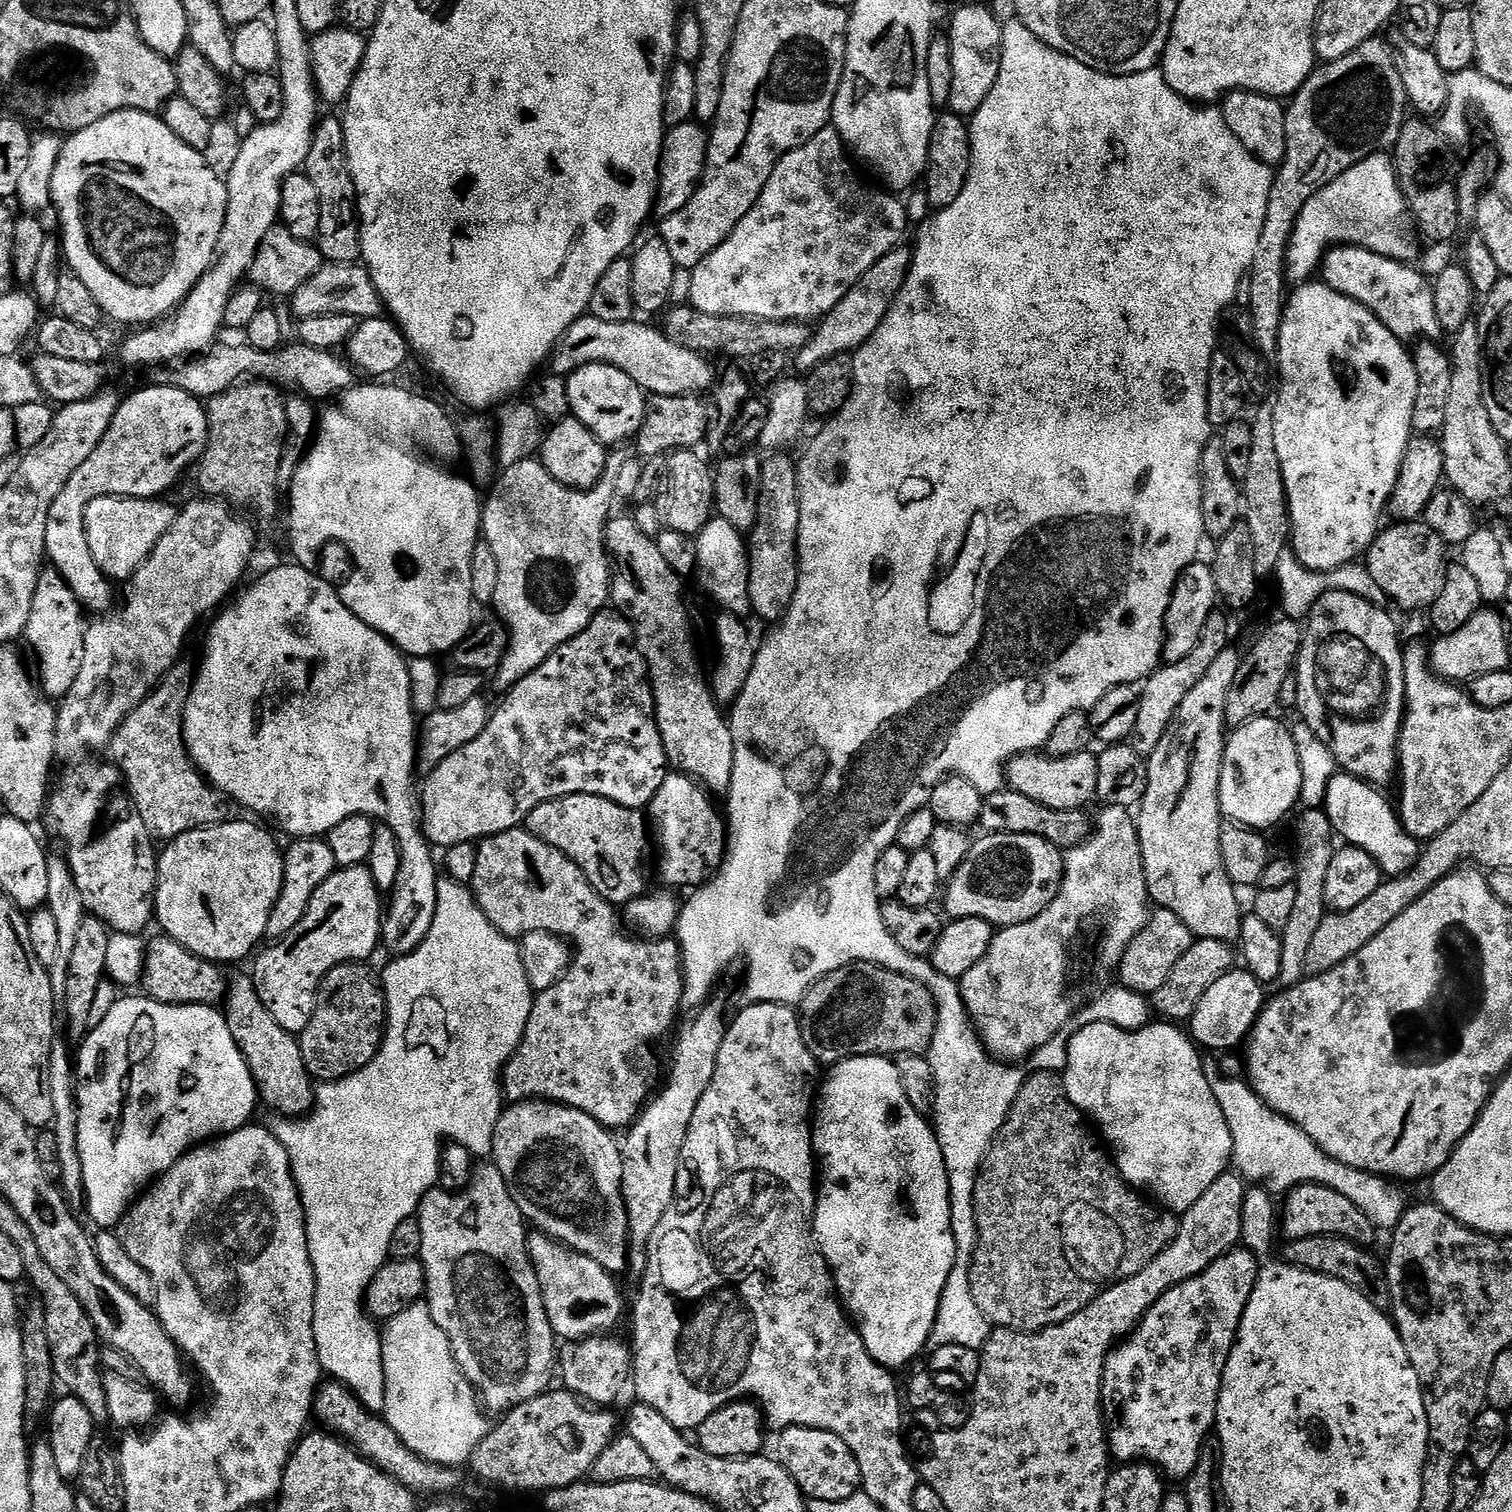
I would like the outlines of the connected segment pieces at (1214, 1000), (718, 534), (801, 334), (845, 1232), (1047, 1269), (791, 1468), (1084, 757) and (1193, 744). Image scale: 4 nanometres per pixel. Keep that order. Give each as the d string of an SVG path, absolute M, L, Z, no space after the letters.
M1233 970L1222 974L1206 994L1202 994L1202 1002L1198 1002L1198 1010L1194 1010L1190 1021L1190 1035L1201 1049L1213 1048L1216 1054L1223 1054L1239 1049L1247 1041L1256 1019L1260 1017L1266 1003L1265 985L1260 979L1247 970Z
M714 516L696 540L697 569L704 578L704 588L717 600L723 611L741 618L752 612L749 594L748 545L745 537L726 519Z
M672 306L663 313L663 334L666 338L670 338L670 342L678 342L678 346L701 354L717 352L720 356L745 356L745 358L757 356L766 350L795 354L802 350L802 346L806 346L806 342L813 333L813 329L802 320L747 320L744 316L715 316L714 314L702 314L702 310L691 306L683 307L675 308Z
M855 1056L831 1065L829 1072L818 1092L812 1129L812 1151L818 1161L814 1235L836 1281L840 1303L855 1317L866 1350L883 1368L897 1370L928 1348L946 1278L956 1265L946 1162L933 1125L924 1121L925 1113L910 1106L889 1057Z
M1038 1070L1034 1074L1025 1079L1024 1086L1008 1115L1008 1120L1002 1126L1000 1133L996 1135L996 1139L992 1141L992 1147L988 1149L988 1157L984 1160L984 1167L980 1169L976 1177L978 1234L970 1266L970 1294L974 1294L974 1302L978 1302L978 1310L986 1314L989 1324L996 1328L1009 1328L1015 1332L1041 1332L1043 1328L1058 1326L1066 1322L1066 1318L1090 1306L1090 1302L1094 1302L1098 1294L1138 1274L1150 1261L1158 1258L1158 1254L1170 1246L1170 1242L1176 1237L1176 1232L1180 1228L1179 1219L1173 1213L1149 1202L1137 1189L1124 1181L1120 1176L1120 1171L1116 1169L1109 1149L1102 1143L1101 1137L1086 1123L1084 1113L1076 1109L1074 1102L1070 1102L1063 1083L1050 1072Z
M794 1426L779 1429L774 1459L794 1478L809 1501L842 1502L861 1491L860 1467L846 1442L838 1434L821 1428Z
M1087 751L1070 754L1070 758L1054 758L1047 754L1016 756L1006 765L1007 787L1018 794L1026 794L1026 798L1034 798L1034 802L1050 810L1079 812L1087 809L1087 804L1098 796L1098 759L1092 755Z
M1229 646L1214 658L1214 666L1206 670L1206 678L1186 694L1185 701L1179 707L1179 713L1172 719L1172 725L1166 730L1166 738L1154 750L1148 761L1148 786L1144 801L1138 805L1136 832L1140 836L1140 853L1144 859L1146 886L1151 903L1156 908L1170 910L1178 914L1182 922L1192 931L1193 937L1201 940L1221 940L1235 945L1244 931L1245 917L1240 916L1238 889L1226 874L1222 862L1220 829L1222 813L1220 811L1220 779L1224 765L1224 746L1226 743L1226 698L1230 686L1240 669L1241 653Z

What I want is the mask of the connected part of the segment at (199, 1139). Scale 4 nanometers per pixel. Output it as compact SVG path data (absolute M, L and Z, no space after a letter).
M128 994L125 998L117 999L114 1006L110 1006L110 1014L106 1014L106 1018L102 1018L102 1022L98 1022L96 1028L91 1029L88 1035L84 1037L82 1043L78 1048L78 1055L74 1060L74 1067L76 1070L76 1106L78 1108L78 1154L82 1158L82 1178L84 1179L84 1199L86 1201L86 1209L88 1208L88 1216L97 1225L100 1230L112 1230L119 1225L120 1221L124 1219L124 1215L128 1213L128 1209L132 1207L134 1201L141 1195L142 1190L147 1189L157 1178L163 1176L166 1170L170 1170L170 1166L174 1166L174 1162L178 1162L186 1153L192 1151L193 1148L211 1141L218 1136L225 1136L227 1132L237 1132L240 1128L249 1127L252 1115L256 1112L256 1104L258 1108L258 1097L256 1094L256 1083L250 1074L250 1070L246 1066L244 1056L238 1050L238 1046L234 1042L234 1034L230 1034L230 1026L226 1026L224 1021L223 1011L219 1007L209 1006L207 1004L163 1004L157 1000L148 999L147 995L139 994L140 996L132 996L136 994Z

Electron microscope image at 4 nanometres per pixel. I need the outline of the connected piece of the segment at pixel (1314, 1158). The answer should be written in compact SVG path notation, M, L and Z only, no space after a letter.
M1212 1070L1208 1072L1208 1081L1214 1094L1220 1100L1222 1114L1230 1126L1232 1160L1235 1171L1243 1176L1245 1181L1263 1182L1268 1191L1273 1194L1279 1194L1279 1192L1287 1194L1292 1189L1297 1188L1299 1184L1321 1184L1330 1190L1338 1190L1338 1194L1346 1194L1346 1198L1350 1198L1350 1202L1354 1202L1354 1206L1358 1206L1358 1210L1362 1210L1362 1214L1366 1214L1366 1218L1370 1218L1373 1228L1394 1230L1398 1227L1401 1218L1404 1217L1406 1203L1404 1204L1403 1190L1395 1188L1392 1185L1395 1183L1391 1179L1375 1176L1372 1172L1351 1168L1334 1158L1330 1158L1330 1154L1326 1154L1319 1148L1297 1124L1290 1122L1282 1114L1270 1110L1270 1106L1266 1106L1266 1102L1262 1102L1262 1098L1258 1098L1258 1094L1253 1090L1251 1084L1244 1080L1225 1080L1219 1071Z

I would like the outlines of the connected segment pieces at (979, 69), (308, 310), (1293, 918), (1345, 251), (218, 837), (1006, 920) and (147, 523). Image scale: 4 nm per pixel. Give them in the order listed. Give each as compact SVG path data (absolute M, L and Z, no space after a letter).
M964 4L952 16L952 61L954 62L954 83L950 90L948 108L956 115L970 118L986 102L990 90L994 90L994 82L998 82L998 70L1002 58L1002 24L991 7L983 8L980 4Z
M321 263L320 268L290 297L292 312L297 321L318 318L321 314L350 314L357 321L372 320L385 311L384 301L370 278L363 263L330 264Z
M1305 809L1296 822L1294 834L1297 850L1296 861L1296 897L1294 898L1294 914L1290 914L1290 922L1286 922L1284 931L1280 933L1282 942L1282 970L1279 983L1284 988L1293 988L1306 976L1306 954L1310 950L1314 934L1318 926L1322 926L1322 918L1329 911L1326 902L1326 875L1330 870L1330 862L1336 849L1336 835L1329 816L1323 809Z
M1355 244L1333 246L1322 257L1323 283L1329 284L1338 294L1346 294L1354 302L1366 306L1402 342L1436 338L1441 335L1438 314L1434 310L1434 294L1429 277L1415 272L1408 262L1391 260Z
M229 819L223 824L197 826L179 833L181 836L161 851L156 865L156 915L159 931L190 950L198 958L229 966L244 960L261 947L266 922L278 902L284 877L284 852L264 828L248 820Z
M993 832L981 837L973 843L966 862L962 862L943 889L943 911L952 920L982 918L997 929L1038 918L1058 898L1064 882L1065 853L1034 834Z
M99 496L86 506L86 542L90 542L90 554L94 554L94 562L98 562L105 576L127 582L145 564L156 543L176 521L177 509L166 501L141 500L139 496Z

